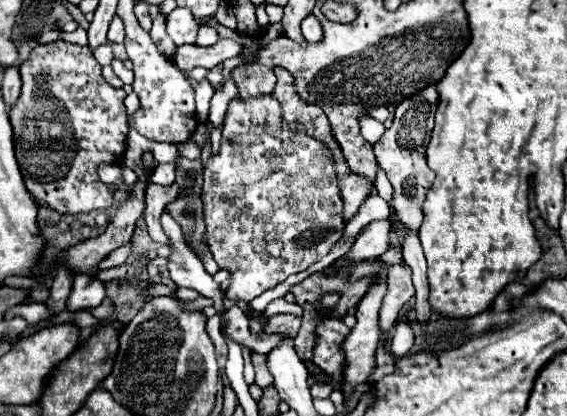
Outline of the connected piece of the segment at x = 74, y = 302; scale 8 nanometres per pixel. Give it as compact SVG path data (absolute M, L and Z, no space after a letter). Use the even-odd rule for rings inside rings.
M75 275L67 307L71 311L77 311L79 307L97 307L105 297L107 297L105 283L97 275Z

